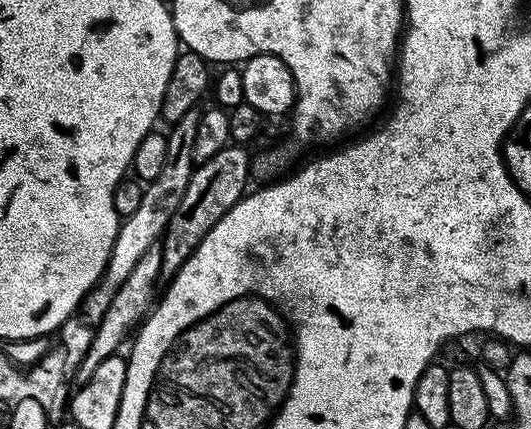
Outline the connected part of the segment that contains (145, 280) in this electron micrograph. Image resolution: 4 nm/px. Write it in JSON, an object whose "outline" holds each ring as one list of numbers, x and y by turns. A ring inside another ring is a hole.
{"outline":[[154,244,144,252,132,273,128,275,123,285,116,291,115,298,108,306,108,311,100,320,100,325,95,331,95,338,92,339,91,347,88,353,83,357,83,361,75,370,75,380,82,384,91,378,92,372,96,367,108,357,113,357,119,352,122,344,127,344,128,338,135,332,136,326,147,316,151,307,155,304,156,293,154,297,154,284,160,281,162,277,162,247,161,244],[130,333,130,334,129,334],[126,336,127,341,126,341],[126,341,126,342,125,342]]}

